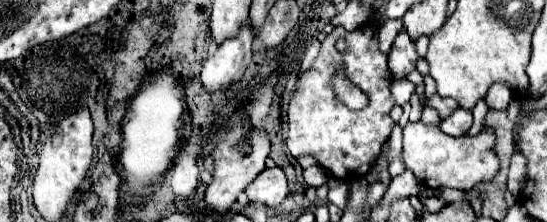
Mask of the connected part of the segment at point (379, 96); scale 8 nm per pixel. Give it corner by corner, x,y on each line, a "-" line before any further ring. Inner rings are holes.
365,24
353,32
345,32
337,28
331,32
323,44
319,56
313,60
311,68
301,74
297,88
289,102
289,132
287,132
287,148
293,158
313,156
321,168
325,168
331,176
351,182
355,178
365,176
377,154
383,148
385,138
391,134
393,120
389,116
395,100
389,92
391,72
387,68
387,56
381,54
377,42
377,28
-
345,38
347,50
339,52
335,48
337,40
-
337,66
345,66
347,78
357,84
363,92
369,94
369,106
365,110
353,112
343,106
331,88
331,76

